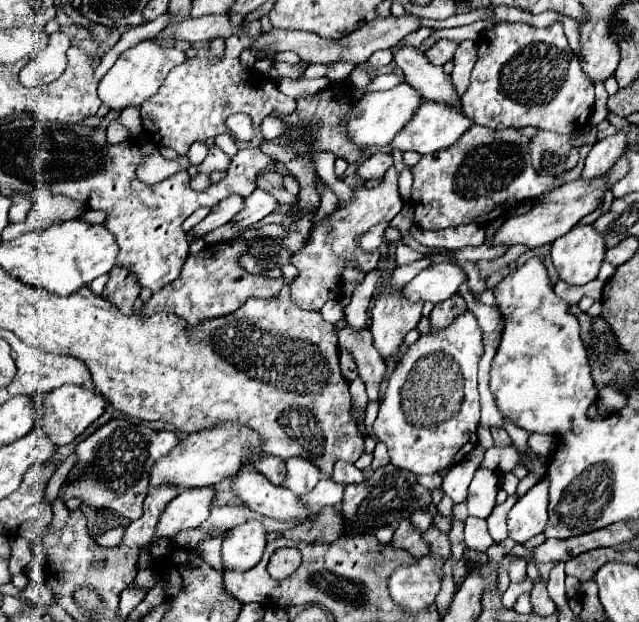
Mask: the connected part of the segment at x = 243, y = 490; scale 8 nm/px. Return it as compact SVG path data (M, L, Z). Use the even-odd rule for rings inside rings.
M246 461L234 475L232 491L248 509L264 517L280 521L306 517L302 499L292 495L292 491L286 487L272 485L262 473L254 469L254 465L250 465L250 461Z

